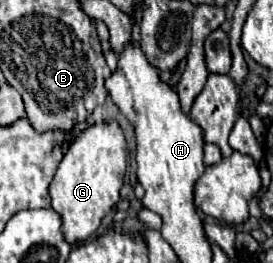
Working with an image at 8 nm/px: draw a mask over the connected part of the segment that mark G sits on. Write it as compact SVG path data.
M103 120L85 126L69 144L55 178L49 186L51 208L63 218L65 240L71 244L89 238L119 200L127 172L127 142L117 120Z

